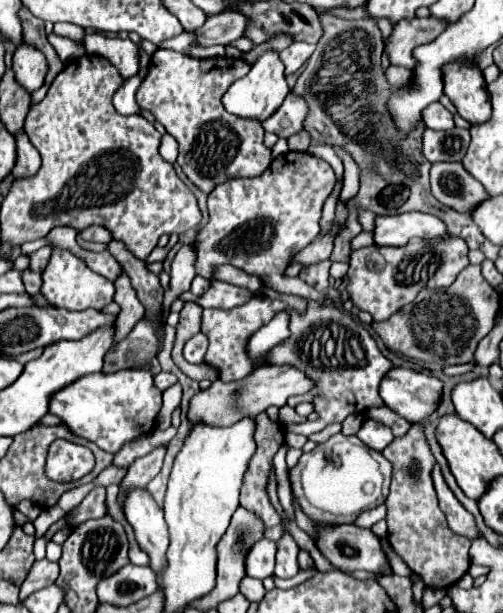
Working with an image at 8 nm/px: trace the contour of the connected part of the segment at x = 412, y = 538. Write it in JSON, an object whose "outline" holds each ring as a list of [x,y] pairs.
{"outline":[[[413,424],[407,436],[395,438],[383,450],[383,456],[393,464],[391,494],[385,500],[389,544],[409,564],[413,572],[423,576],[425,586],[447,588],[455,584],[471,564],[469,560],[471,538],[451,532],[451,528],[447,526],[447,518],[439,510],[435,488],[431,482],[431,468],[435,464],[435,458],[425,438],[423,424]]]}

